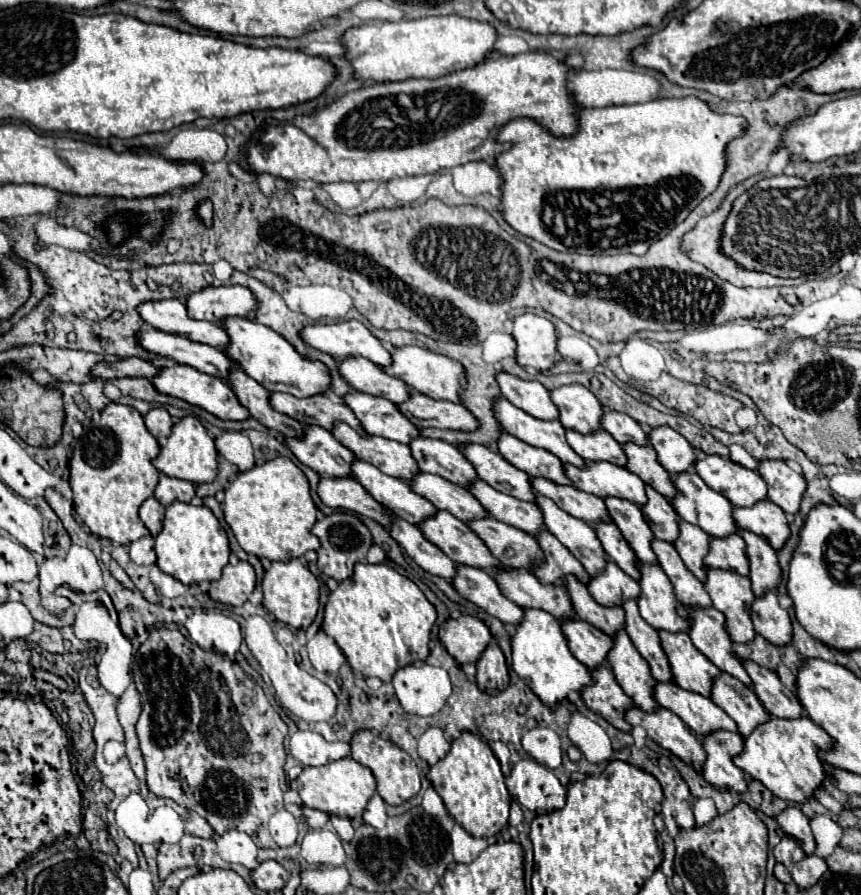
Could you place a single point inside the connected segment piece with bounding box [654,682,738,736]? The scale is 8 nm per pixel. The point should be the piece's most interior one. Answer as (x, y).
(701, 715)

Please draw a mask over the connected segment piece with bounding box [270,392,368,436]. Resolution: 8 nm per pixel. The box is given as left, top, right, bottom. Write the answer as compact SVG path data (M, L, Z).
M272 392L270 394L270 404L274 410L306 424L306 426L322 426L326 430L332 430L334 422L346 422L348 426L352 426L356 432L366 434L366 430L360 426L360 420L356 418L356 414L352 414L352 410L348 410L348 406L344 404L336 404L330 398L326 398L324 394L316 394L316 396L308 396L308 398L296 398L292 394L282 394L282 392Z

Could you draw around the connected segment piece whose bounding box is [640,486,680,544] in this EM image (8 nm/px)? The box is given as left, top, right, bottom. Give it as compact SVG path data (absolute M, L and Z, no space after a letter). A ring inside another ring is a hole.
M646 486L646 494L648 494L648 502L640 510L646 516L654 536L670 544L676 542L676 534L680 534L680 518L674 506L650 486Z

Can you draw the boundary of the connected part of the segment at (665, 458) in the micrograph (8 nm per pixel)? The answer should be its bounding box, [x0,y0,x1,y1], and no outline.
[648,426,698,476]

